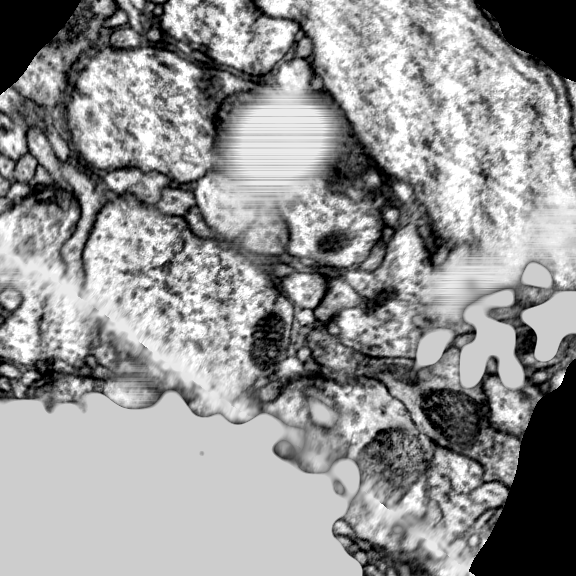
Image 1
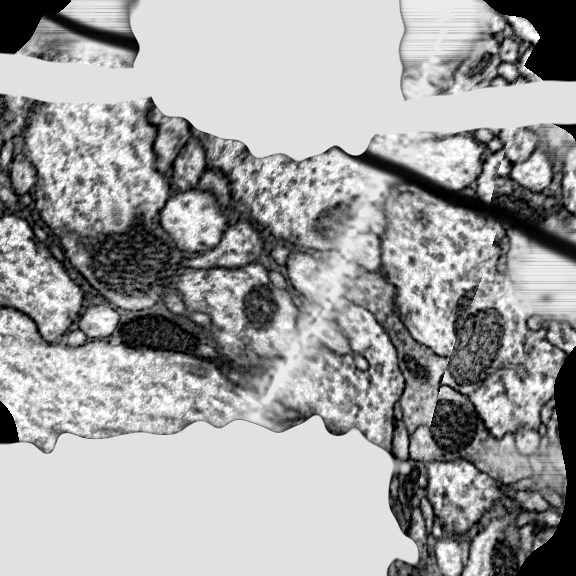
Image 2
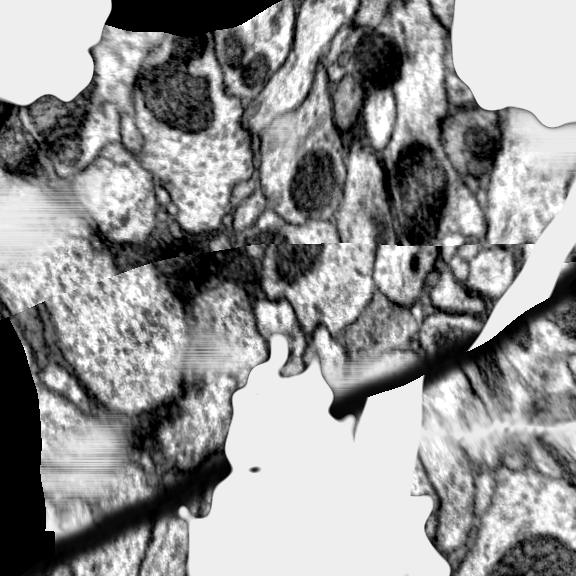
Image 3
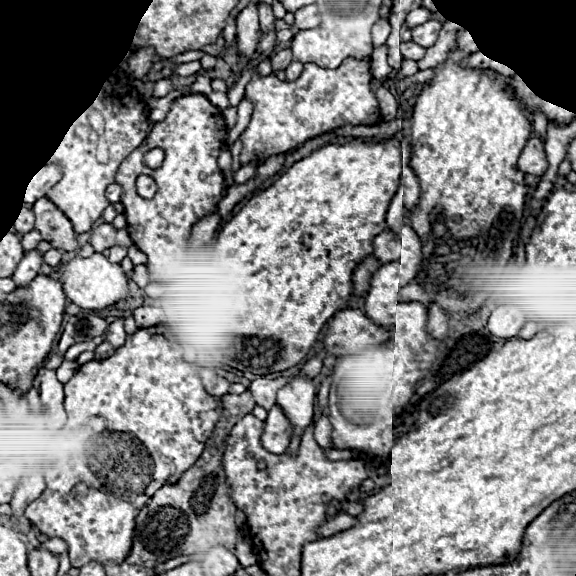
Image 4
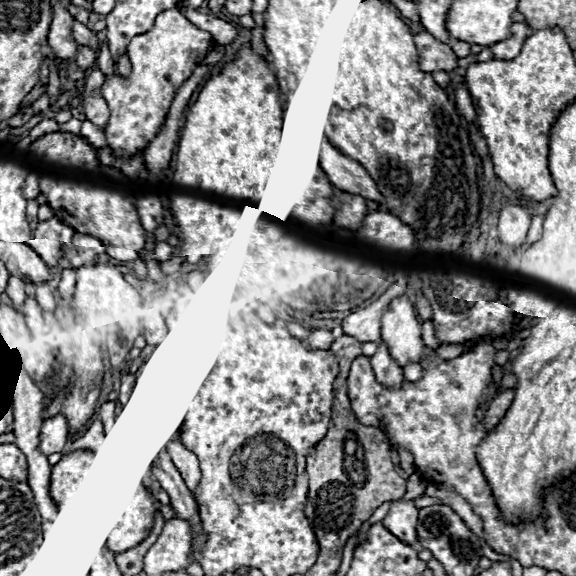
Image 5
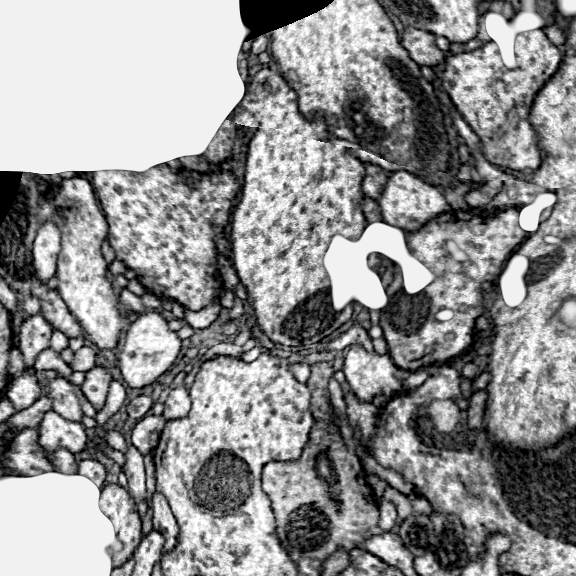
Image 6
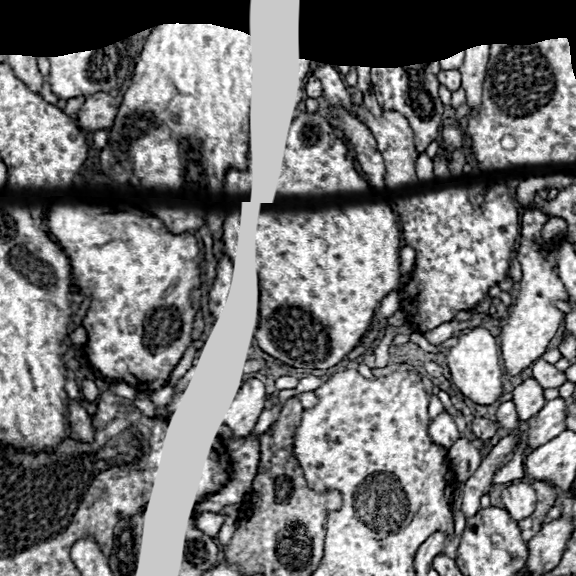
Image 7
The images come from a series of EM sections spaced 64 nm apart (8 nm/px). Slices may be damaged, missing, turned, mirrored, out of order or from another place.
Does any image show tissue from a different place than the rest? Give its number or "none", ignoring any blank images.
3

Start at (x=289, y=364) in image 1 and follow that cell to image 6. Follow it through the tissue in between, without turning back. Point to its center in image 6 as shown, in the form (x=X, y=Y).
(x=302, y=372)

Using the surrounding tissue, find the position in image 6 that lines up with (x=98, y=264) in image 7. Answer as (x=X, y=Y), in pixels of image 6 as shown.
(x=478, y=261)

